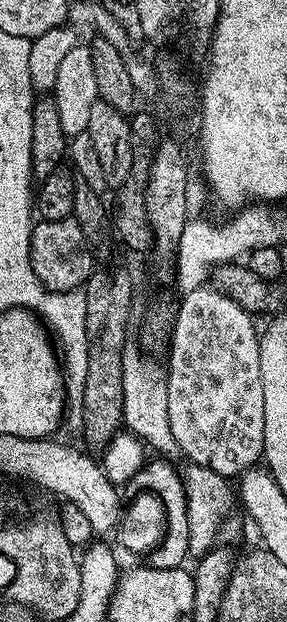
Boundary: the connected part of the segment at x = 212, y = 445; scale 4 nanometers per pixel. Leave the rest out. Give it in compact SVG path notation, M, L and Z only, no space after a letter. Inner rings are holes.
M215 287L190 289L183 295L166 353L170 431L191 464L236 479L264 456L261 334L258 329L256 333L253 314Z

